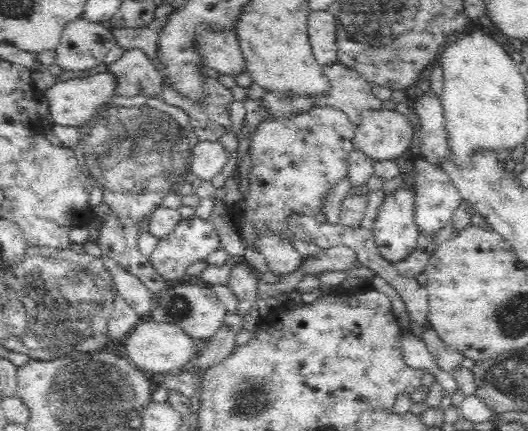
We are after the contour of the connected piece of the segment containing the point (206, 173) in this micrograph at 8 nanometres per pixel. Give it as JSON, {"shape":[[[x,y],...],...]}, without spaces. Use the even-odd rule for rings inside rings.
{"shape":[[[206,139],[207,141],[199,141],[193,148],[191,157],[191,167],[189,168],[199,180],[211,181],[224,169],[231,151],[228,145],[220,139]]]}

